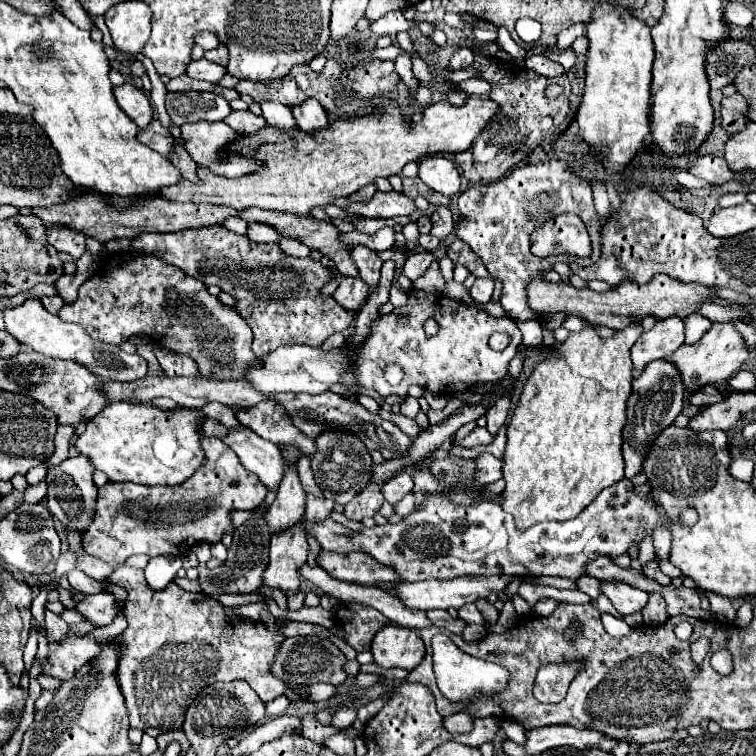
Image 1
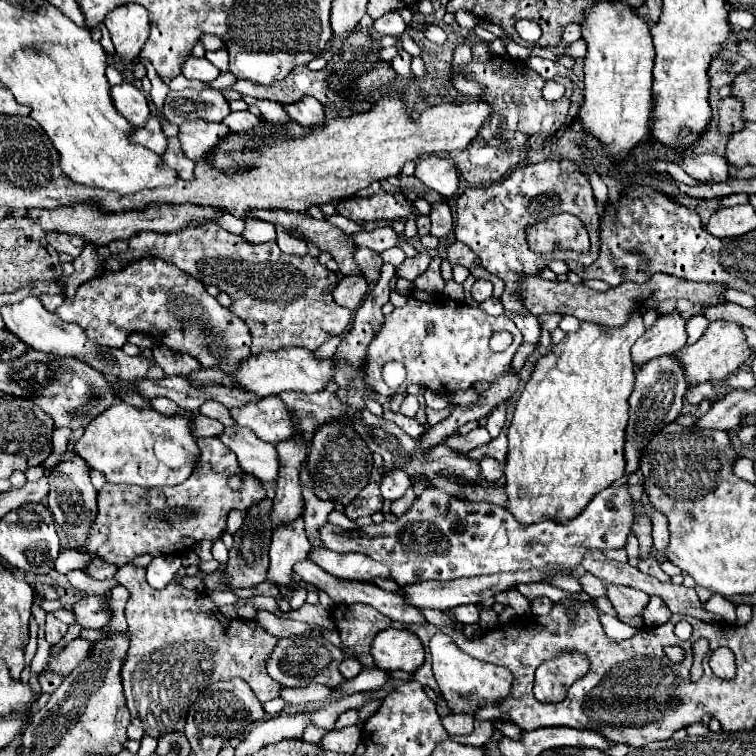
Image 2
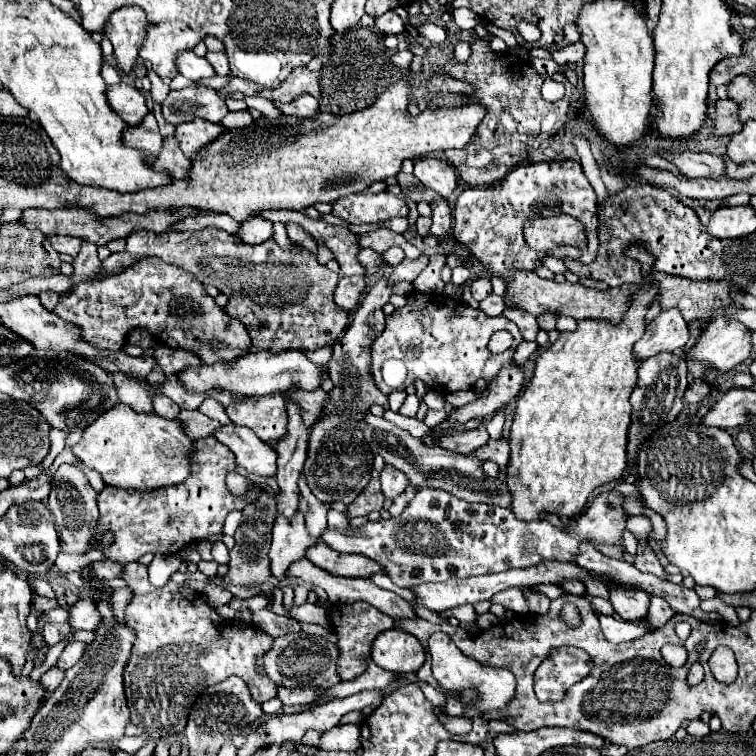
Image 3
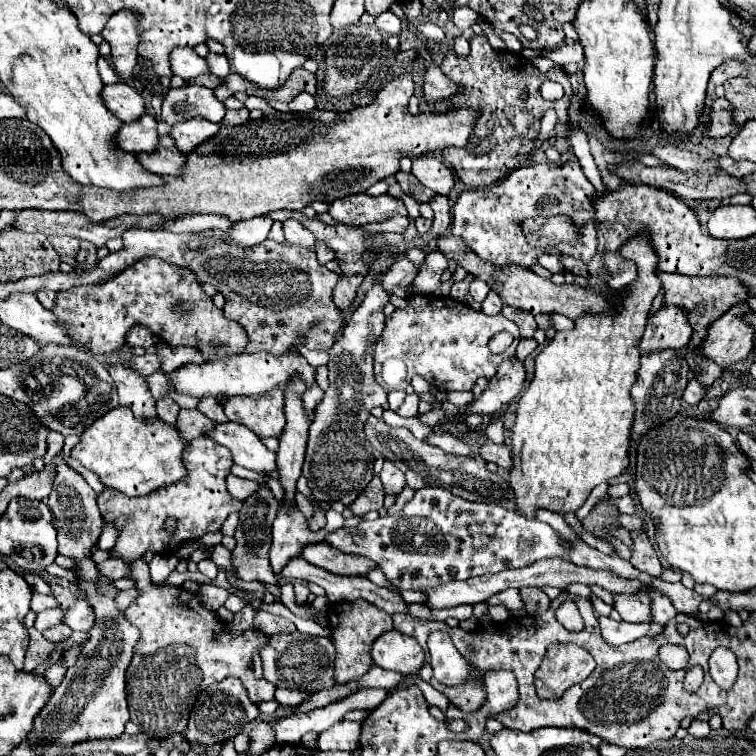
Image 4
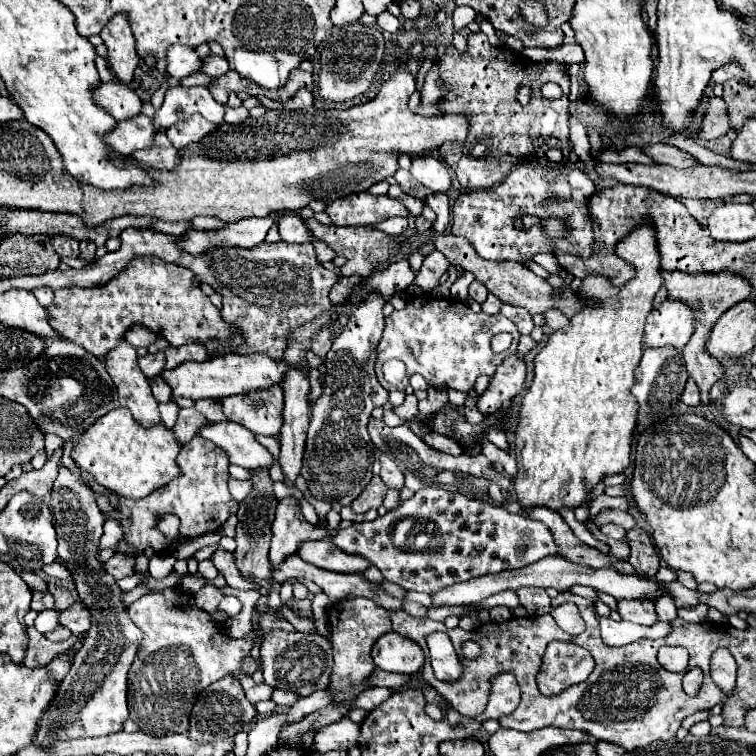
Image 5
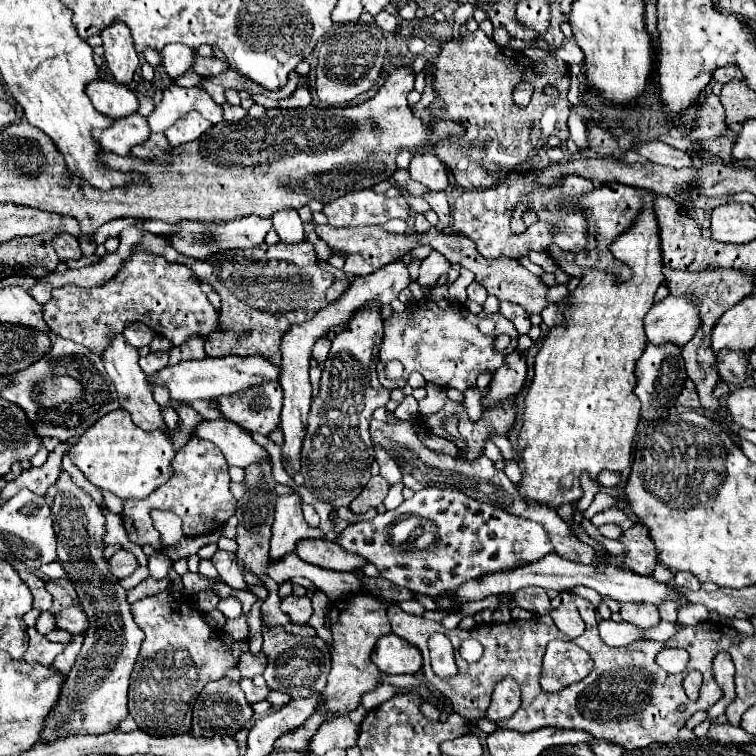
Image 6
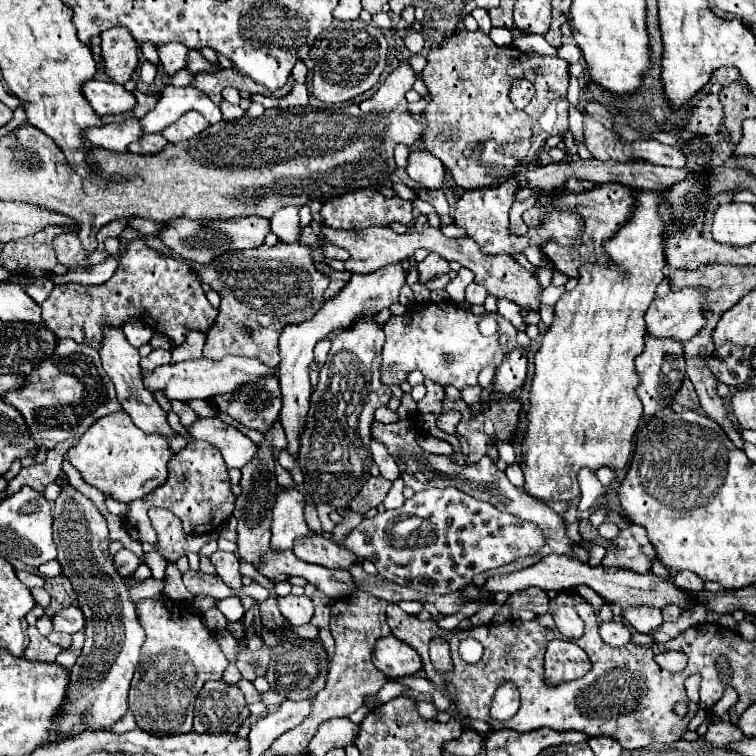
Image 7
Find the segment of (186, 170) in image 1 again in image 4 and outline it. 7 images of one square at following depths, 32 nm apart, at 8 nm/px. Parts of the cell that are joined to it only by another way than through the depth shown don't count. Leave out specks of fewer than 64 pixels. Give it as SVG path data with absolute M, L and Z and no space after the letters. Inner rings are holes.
M160 136L160 148L154 154L140 154L140 160L144 168L156 172L156 174L170 174L170 176L182 176L182 168L186 164L186 156L176 148L176 142L172 136Z

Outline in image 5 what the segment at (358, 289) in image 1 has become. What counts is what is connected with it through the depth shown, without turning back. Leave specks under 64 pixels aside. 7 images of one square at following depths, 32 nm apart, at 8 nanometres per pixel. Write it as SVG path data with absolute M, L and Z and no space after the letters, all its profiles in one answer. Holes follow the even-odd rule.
M340 276L338 278L338 284L332 286L332 292L330 292L330 300L332 304L344 304L350 300L354 288L362 282L360 276Z

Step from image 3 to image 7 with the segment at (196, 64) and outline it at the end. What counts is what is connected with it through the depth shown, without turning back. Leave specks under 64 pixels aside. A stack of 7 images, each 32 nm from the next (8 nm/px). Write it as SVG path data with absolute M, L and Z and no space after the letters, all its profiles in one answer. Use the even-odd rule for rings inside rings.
M164 44L164 48L158 48L158 54L160 54L160 62L162 62L162 68L168 76L174 76L176 72L184 70L186 64L188 64L188 52L190 48L184 46L184 44Z

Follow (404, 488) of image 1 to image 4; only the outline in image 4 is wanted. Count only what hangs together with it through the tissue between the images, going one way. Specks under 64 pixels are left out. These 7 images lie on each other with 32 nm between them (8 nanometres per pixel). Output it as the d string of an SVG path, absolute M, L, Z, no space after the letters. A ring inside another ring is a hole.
M388 460L384 462L384 468L380 472L380 480L382 480L384 492L386 494L392 494L392 496L398 496L404 490L404 486L406 486L404 472L396 470L396 466L392 466Z

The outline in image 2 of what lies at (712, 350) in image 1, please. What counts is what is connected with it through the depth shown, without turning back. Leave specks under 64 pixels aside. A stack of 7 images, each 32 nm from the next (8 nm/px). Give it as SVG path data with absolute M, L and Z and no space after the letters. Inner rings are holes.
M716 320L708 326L708 330L704 332L704 336L692 344L692 346L684 346L678 354L674 354L674 358L682 364L684 368L684 378L688 382L688 386L698 386L702 382L718 382L728 378L730 374L738 372L738 368L750 358L752 350L746 344L746 338L740 330L740 324L736 322L724 322L724 320Z

